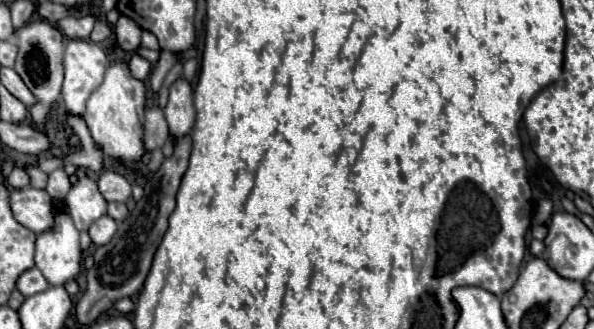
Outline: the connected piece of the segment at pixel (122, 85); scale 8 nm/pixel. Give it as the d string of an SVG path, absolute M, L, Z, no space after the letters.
M111 61L105 73L105 81L91 93L87 101L85 121L89 125L89 131L93 135L93 141L103 147L103 153L133 161L143 155L141 135L141 113L145 111L145 83L141 79L135 79L129 71L129 65L125 61Z

